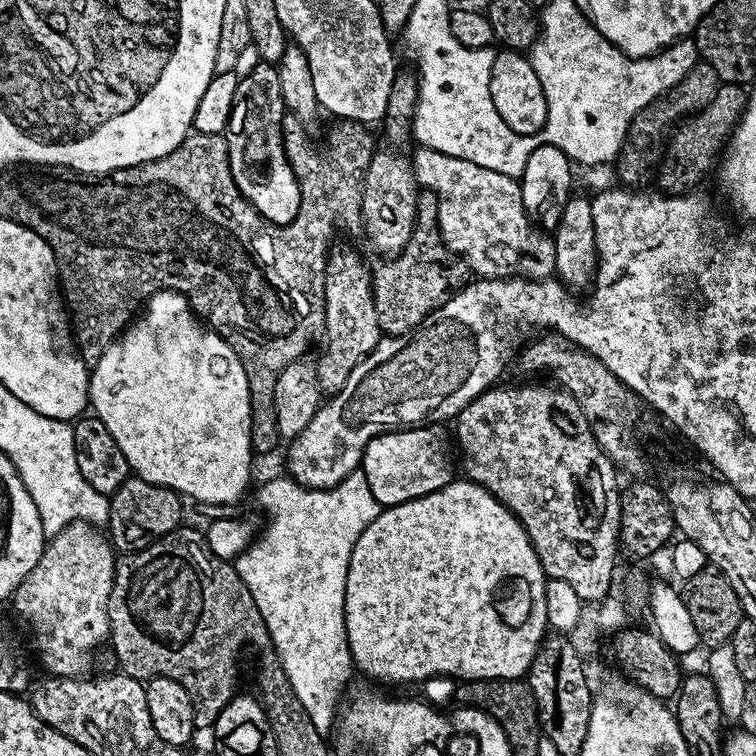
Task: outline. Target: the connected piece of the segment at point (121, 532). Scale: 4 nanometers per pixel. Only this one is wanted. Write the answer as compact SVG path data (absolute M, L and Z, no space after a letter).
M133 475L118 490L113 492L108 506L107 535L112 541L113 549L120 554L141 552L156 540L181 527L184 516L182 497L178 492L146 482L140 476Z

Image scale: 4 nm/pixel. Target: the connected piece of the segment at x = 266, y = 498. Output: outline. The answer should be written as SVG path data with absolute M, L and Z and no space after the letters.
M361 470L351 472L335 488L303 488L281 474L277 480L268 480L257 490L256 500L264 504L265 510L272 515L272 521L265 526L264 533L261 536L259 533L250 547L236 557L236 573L242 582L246 582L246 590L250 590L250 598L254 598L254 606L258 606L266 622L266 630L270 630L282 670L286 670L286 678L290 678L290 686L294 686L294 694L298 694L298 702L306 706L306 714L310 714L310 722L314 722L316 729L328 734L338 719L340 695L344 687L346 692L348 679L354 673L344 617L350 554L354 550L354 542L362 538L362 530L378 518L382 507L371 493L370 482Z

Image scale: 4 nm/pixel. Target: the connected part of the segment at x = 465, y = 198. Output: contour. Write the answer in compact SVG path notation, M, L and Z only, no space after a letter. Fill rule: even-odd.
M417 147L415 151L410 159L417 185L436 196L440 239L468 263L477 277L506 280L516 273L530 280L546 280L555 273L553 237L543 236L530 219L515 175L507 176L504 170L486 170L438 150Z

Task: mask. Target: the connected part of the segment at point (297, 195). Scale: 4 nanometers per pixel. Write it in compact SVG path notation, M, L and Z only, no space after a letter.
M261 62L254 66L250 74L239 77L236 100L233 102L233 110L229 116L226 131L230 170L232 171L232 176L248 176L248 184L244 186L246 188L245 199L252 203L256 213L272 224L281 226L296 219L302 199L300 181L297 179L295 182L288 182L288 178L284 178L284 180L280 178L280 180L276 180L276 186L268 186L268 184L262 184L262 180L258 176L298 176L294 164L288 161L288 156L284 153L284 132L280 129L284 124L284 116L286 117L284 99L278 86L278 74L273 65Z

